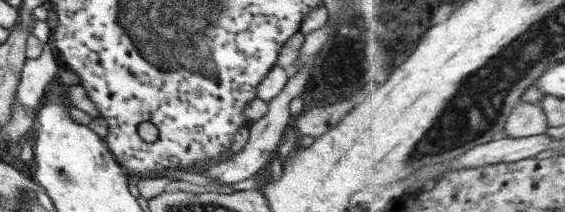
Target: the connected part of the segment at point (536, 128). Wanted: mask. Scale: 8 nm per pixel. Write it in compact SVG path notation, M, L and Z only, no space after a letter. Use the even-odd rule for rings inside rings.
M523 99L511 113L507 123L507 134L510 138L532 137L548 133L549 117L542 103L530 103Z

